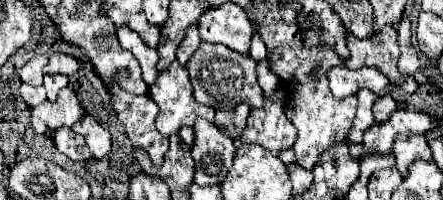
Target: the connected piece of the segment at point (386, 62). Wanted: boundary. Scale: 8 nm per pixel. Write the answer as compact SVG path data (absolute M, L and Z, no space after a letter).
M384 26L376 36L368 38L368 40L360 40L360 38L348 34L346 42L348 42L348 50L350 50L350 60L346 62L348 68L354 68L354 70L358 70L362 66L376 68L382 74L386 74L386 78L390 78L390 84L402 88L408 94L416 92L418 84L414 82L414 78L402 76L396 68L400 50L396 44L396 30L392 26Z

